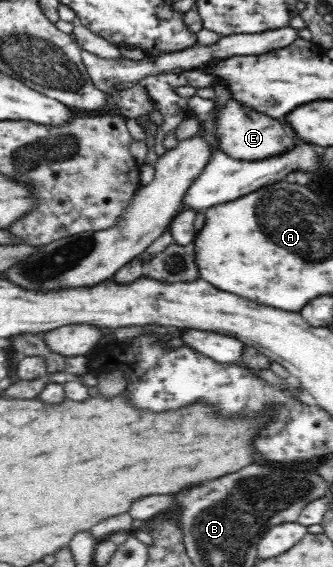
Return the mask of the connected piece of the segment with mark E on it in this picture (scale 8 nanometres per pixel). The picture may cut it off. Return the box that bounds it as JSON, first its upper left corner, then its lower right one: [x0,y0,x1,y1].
[209,99,304,162]

